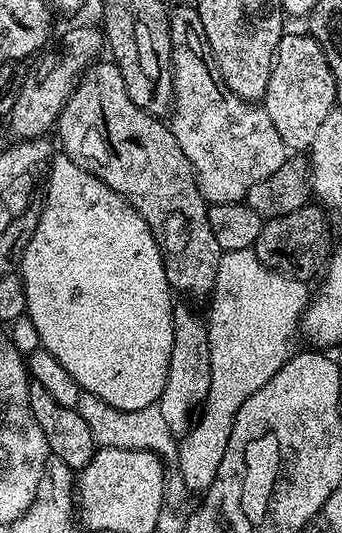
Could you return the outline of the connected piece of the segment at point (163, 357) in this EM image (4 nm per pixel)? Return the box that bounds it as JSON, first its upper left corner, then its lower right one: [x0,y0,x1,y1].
[21,154,173,411]

